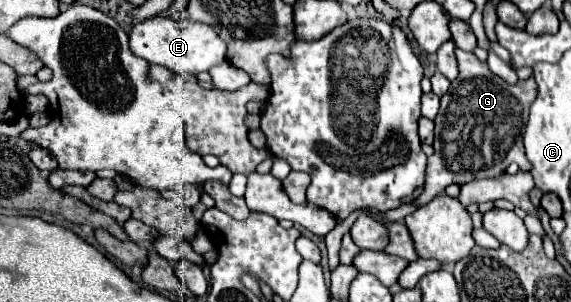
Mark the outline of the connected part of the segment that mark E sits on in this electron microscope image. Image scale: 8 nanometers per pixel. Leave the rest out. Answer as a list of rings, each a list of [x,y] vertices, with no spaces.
[[[154,16],[144,22],[134,24],[130,30],[130,50],[134,56],[144,58],[150,64],[166,66],[178,74],[200,74],[208,72],[212,66],[226,60],[226,42],[218,38],[218,34],[200,22],[190,20],[172,20],[164,16]]]

